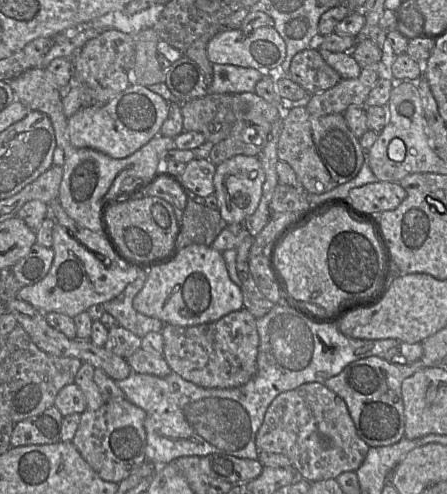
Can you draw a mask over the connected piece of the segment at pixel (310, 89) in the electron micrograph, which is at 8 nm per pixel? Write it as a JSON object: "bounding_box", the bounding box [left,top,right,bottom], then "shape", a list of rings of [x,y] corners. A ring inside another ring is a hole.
{"bounding_box":[290,47,342,95],"shape":[[[314,47],[302,50],[293,57],[290,73],[291,80],[309,95],[322,93],[342,80],[340,74],[325,62]]]}

